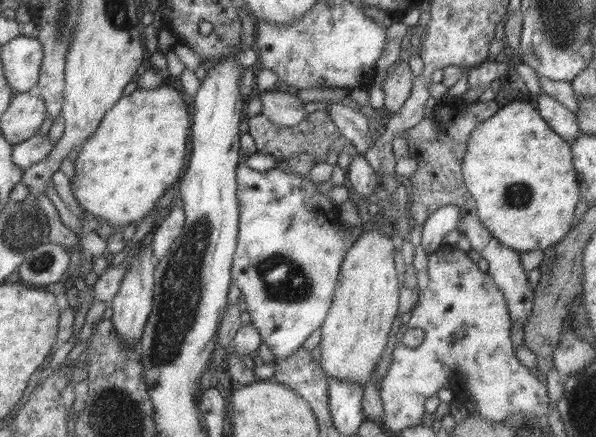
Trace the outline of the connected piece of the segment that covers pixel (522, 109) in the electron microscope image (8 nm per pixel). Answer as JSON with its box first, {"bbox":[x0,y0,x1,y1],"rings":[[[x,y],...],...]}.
{"bbox":[461,96,580,252],"rings":[[[526,96],[509,102],[497,113],[473,127],[467,140],[467,150],[461,161],[461,174],[473,197],[477,218],[501,244],[517,252],[543,250],[559,242],[572,228],[573,211],[580,192],[570,144],[560,138],[529,105]]]}

